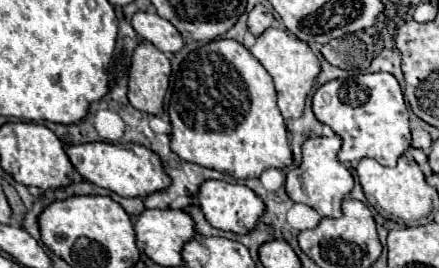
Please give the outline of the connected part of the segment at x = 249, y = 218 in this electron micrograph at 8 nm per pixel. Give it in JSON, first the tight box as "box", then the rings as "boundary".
{"box":[198,180,266,234],"boundary":[[[206,180],[206,182],[200,184],[198,206],[204,212],[210,226],[214,226],[218,230],[228,230],[228,232],[234,232],[234,234],[250,232],[256,226],[256,222],[262,218],[264,208],[266,208],[264,202],[250,188],[246,188],[242,184],[220,182],[220,180]]]}

